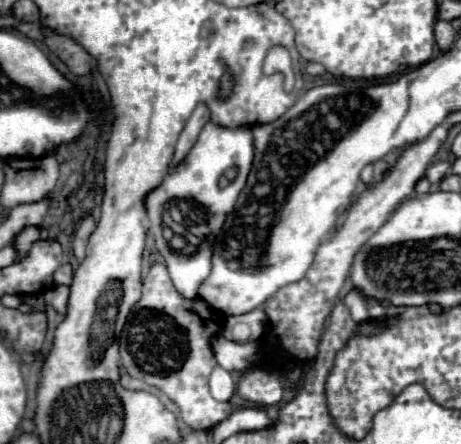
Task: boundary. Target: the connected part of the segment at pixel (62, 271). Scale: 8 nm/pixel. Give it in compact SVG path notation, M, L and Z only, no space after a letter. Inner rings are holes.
M66 264L66 266L60 266L60 268L56 270L56 274L54 274L53 281L55 285L70 286L72 283L72 277L72 268L70 268L70 264Z

